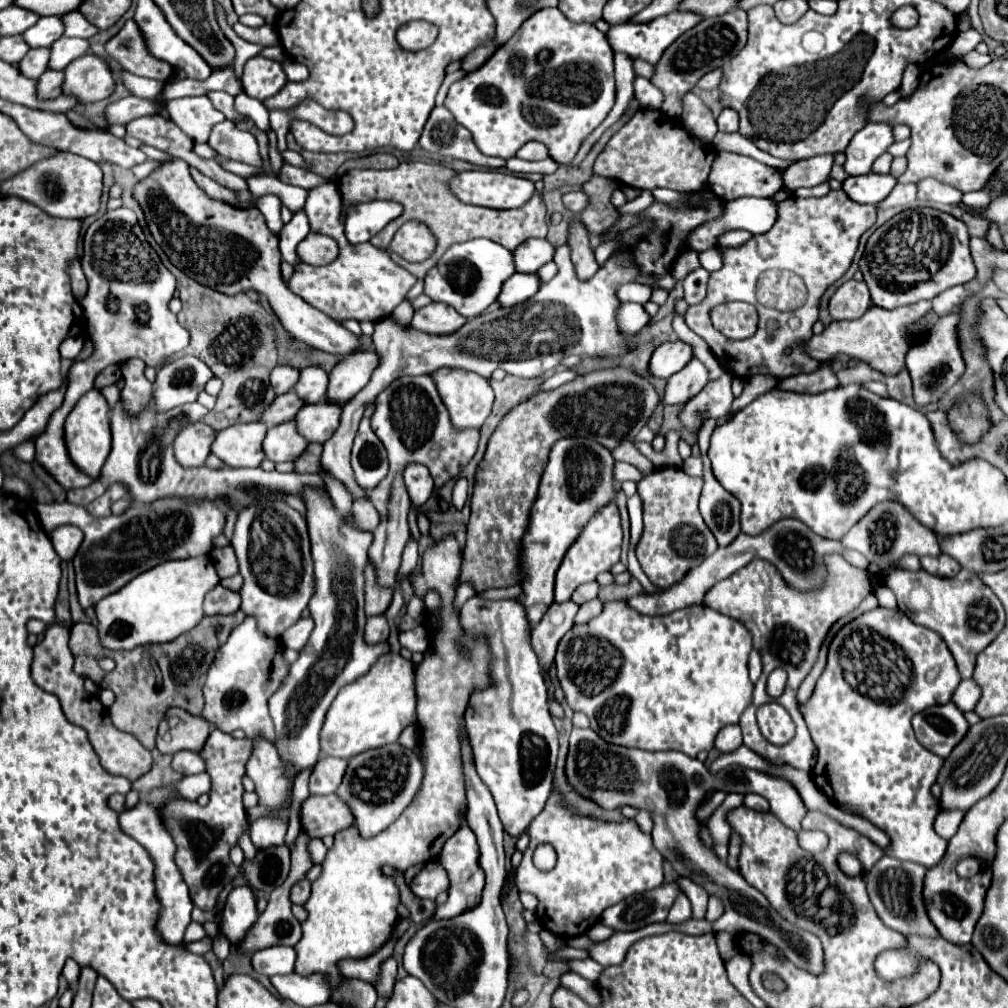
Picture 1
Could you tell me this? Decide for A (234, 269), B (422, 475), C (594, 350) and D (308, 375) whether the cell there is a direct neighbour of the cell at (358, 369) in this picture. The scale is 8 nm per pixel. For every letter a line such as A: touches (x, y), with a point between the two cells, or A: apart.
A: touches (350, 354)
B: apart
C: touches (369, 377)
D: touches (326, 388)

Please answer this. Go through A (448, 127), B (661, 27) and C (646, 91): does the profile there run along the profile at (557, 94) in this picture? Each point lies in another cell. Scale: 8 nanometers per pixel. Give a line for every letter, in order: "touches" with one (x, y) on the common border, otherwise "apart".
A: touches (471, 135)
B: touches (609, 43)
C: apart

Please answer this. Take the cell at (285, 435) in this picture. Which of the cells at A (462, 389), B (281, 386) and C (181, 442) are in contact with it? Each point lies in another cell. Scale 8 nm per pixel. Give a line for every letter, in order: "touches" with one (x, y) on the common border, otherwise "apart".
A: apart
B: apart
C: apart

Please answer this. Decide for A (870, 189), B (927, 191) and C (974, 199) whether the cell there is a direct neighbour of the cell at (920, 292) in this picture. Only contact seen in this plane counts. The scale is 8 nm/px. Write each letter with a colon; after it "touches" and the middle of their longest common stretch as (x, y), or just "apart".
A: apart
B: touches (928, 203)
C: apart

